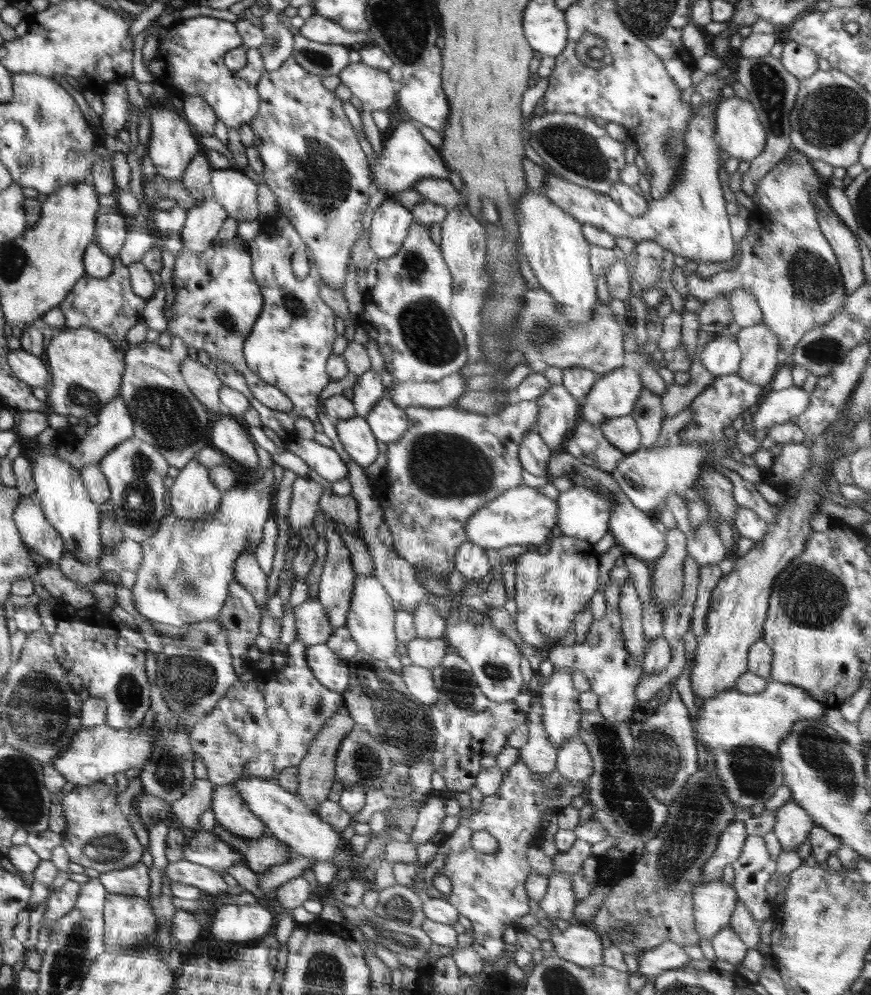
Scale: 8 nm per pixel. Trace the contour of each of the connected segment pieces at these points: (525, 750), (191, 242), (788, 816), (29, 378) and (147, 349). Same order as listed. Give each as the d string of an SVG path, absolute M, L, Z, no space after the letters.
M537 696L526 713L529 737L527 743L519 749L520 758L526 763L530 773L550 774L556 768L557 750L547 740L542 724L542 705Z
M206 197L206 202L187 210L186 221L180 232L183 246L197 253L204 252L214 244L226 218L226 210L217 200Z
M789 799L777 808L774 833L781 844L781 850L790 852L809 839L811 830L816 826L813 818L795 800Z
M23 349L11 350L8 361L13 373L32 388L44 387L44 384L48 382L48 376L51 375L48 374L49 368L44 366L40 357L29 354Z
M172 336L170 348L161 348L157 342L144 341L125 352L125 372L121 397L125 399L133 417L133 436L150 443L174 468L184 468L195 454L211 446L211 416L205 406L190 392L181 373L181 364L186 359L189 347L179 336Z

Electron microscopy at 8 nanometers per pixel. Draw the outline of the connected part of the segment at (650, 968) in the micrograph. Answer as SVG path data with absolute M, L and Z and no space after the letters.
M665 942L652 950L645 950L639 954L637 974L655 976L665 970L682 967L692 959L682 947L673 942Z

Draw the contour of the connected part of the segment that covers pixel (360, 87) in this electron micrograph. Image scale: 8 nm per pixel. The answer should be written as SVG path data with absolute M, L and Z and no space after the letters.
M362 61L346 66L338 76L341 84L348 87L352 92L352 96L356 97L362 103L362 112L360 114L363 123L363 132L368 142L371 144L374 153L380 154L383 137L372 118L372 113L376 111L385 111L398 100L396 86L394 82L392 82L391 76L388 72L382 72L382 70L371 68Z

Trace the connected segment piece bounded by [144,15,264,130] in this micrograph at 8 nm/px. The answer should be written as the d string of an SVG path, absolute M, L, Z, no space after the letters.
M200 15L174 21L167 28L167 35L159 41L154 61L144 64L145 70L150 72L155 81L180 90L183 99L204 98L204 102L214 110L217 120L222 121L228 129L238 130L239 126L249 125L258 114L260 105L257 84L264 74L260 51L249 48L246 52L246 66L232 72L225 66L223 55L232 48L242 46L242 37L234 23Z

